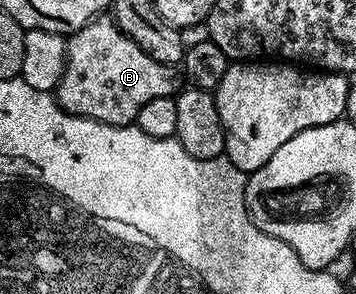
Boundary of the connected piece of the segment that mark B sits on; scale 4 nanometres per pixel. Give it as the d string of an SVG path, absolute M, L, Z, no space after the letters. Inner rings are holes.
M97 17L67 36L66 65L54 92L61 109L83 119L106 125L127 127L135 124L138 109L154 97L175 96L176 75L167 63L154 61L120 29L110 17Z

